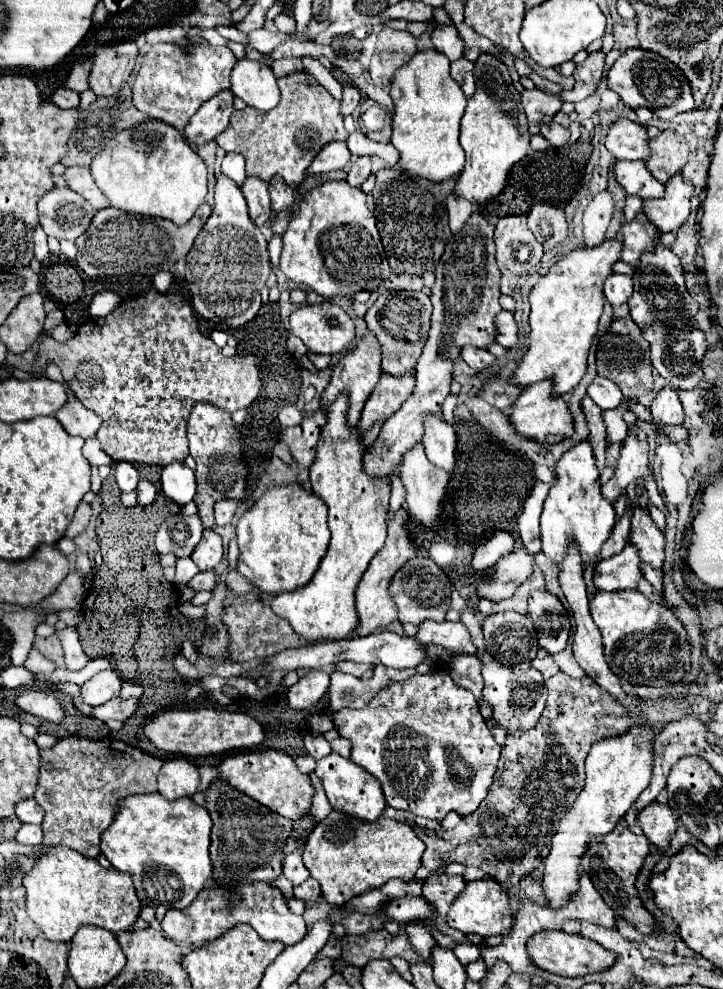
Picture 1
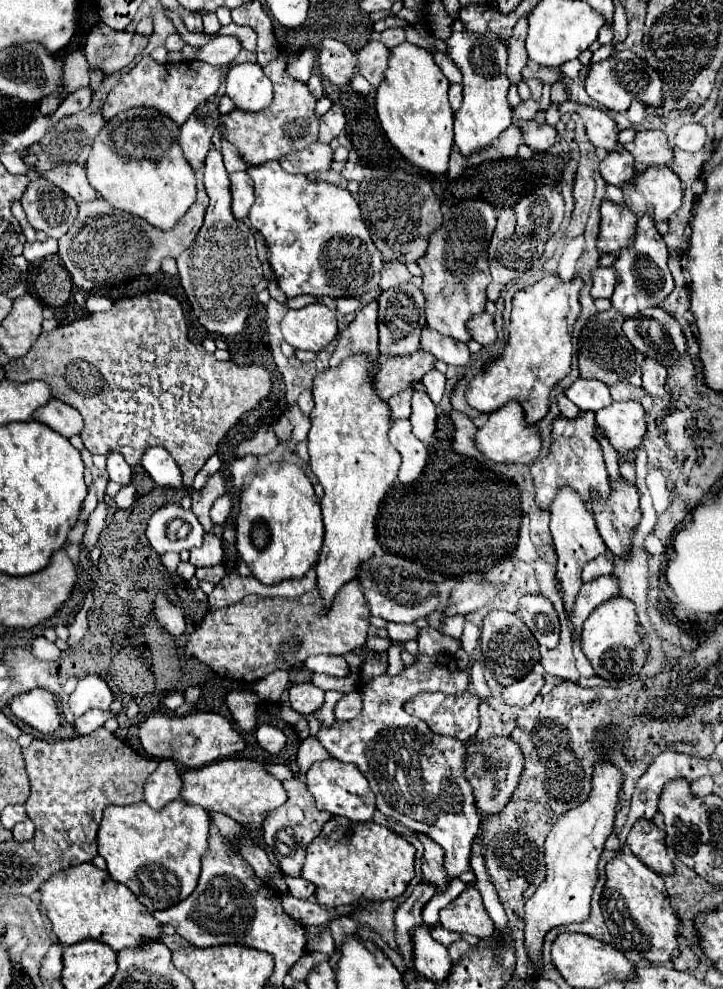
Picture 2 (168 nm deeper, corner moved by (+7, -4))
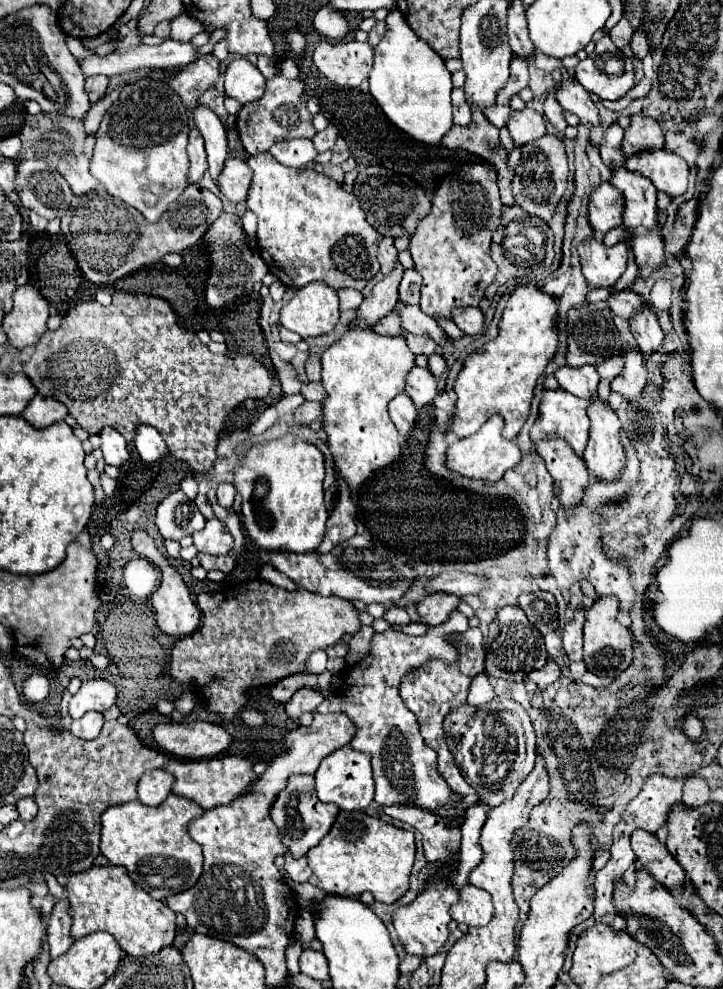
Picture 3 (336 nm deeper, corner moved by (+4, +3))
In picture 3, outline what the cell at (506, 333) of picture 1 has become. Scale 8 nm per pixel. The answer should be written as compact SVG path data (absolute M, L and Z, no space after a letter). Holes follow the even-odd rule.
M479 307L475 309L455 309L453 321L465 335L481 335L485 327L485 315Z

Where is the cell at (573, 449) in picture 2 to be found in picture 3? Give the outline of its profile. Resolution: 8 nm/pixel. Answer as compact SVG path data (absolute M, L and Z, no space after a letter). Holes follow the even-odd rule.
M563 389L557 391L545 391L541 405L539 405L539 419L537 423L531 427L531 441L533 445L537 445L541 439L549 439L549 437L561 437L565 439L571 447L575 455L583 455L585 447L587 447L587 439L589 439L589 415L587 415L587 407L589 401L583 401Z

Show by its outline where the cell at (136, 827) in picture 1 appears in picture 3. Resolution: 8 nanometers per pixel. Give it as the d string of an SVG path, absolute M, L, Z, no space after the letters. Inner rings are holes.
M173 793L157 807L143 805L141 801L111 805L101 817L101 853L111 865L123 865L131 879L153 899L165 901L175 893L191 889L201 875L203 855L189 837L187 825L203 813L199 805Z

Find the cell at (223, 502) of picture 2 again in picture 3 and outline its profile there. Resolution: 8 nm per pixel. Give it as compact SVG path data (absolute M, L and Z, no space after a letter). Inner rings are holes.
M221 483L217 487L217 501L219 501L221 507L231 509L233 501L235 501L235 487L231 483Z

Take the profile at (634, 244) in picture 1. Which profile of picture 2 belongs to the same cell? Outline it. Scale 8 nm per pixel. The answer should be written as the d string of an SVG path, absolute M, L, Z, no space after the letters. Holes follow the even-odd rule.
M604 200L600 204L600 232L598 250L618 254L624 246L632 244L636 232L636 214L624 204Z

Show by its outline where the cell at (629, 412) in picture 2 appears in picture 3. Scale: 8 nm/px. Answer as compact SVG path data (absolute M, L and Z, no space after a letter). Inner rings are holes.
M627 349L625 367L621 375L611 381L611 391L625 397L627 401L637 399L643 395L645 379L647 379L647 371L645 371L645 363L641 359L639 349Z

